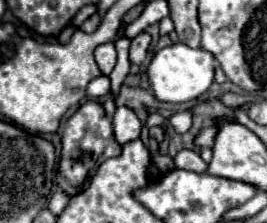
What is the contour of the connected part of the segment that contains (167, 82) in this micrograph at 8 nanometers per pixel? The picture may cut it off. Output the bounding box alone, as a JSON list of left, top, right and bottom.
[146,43,216,103]

